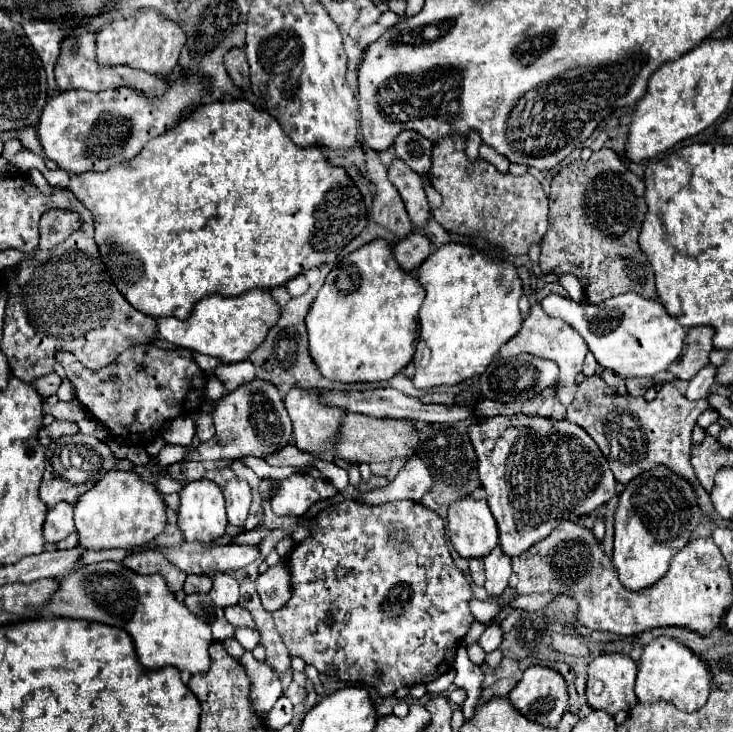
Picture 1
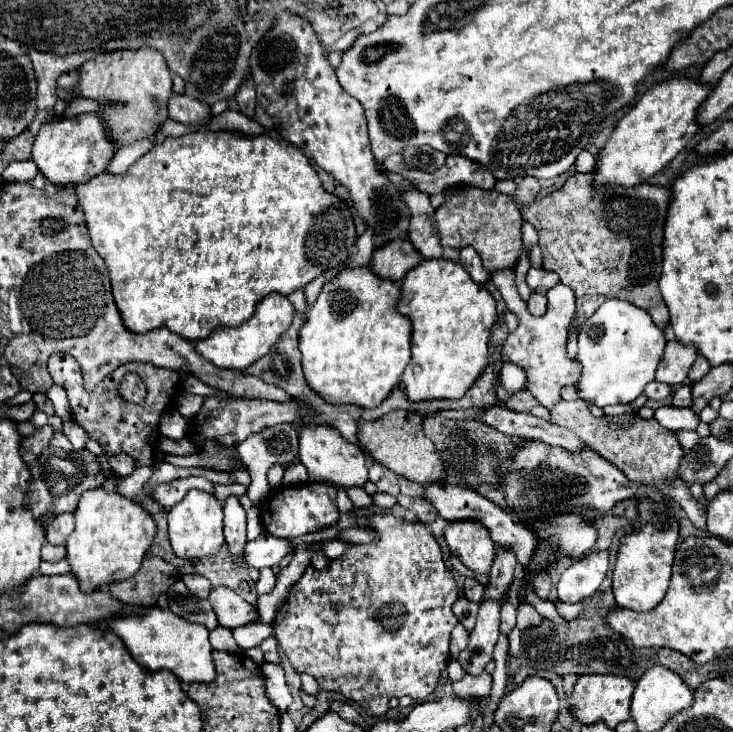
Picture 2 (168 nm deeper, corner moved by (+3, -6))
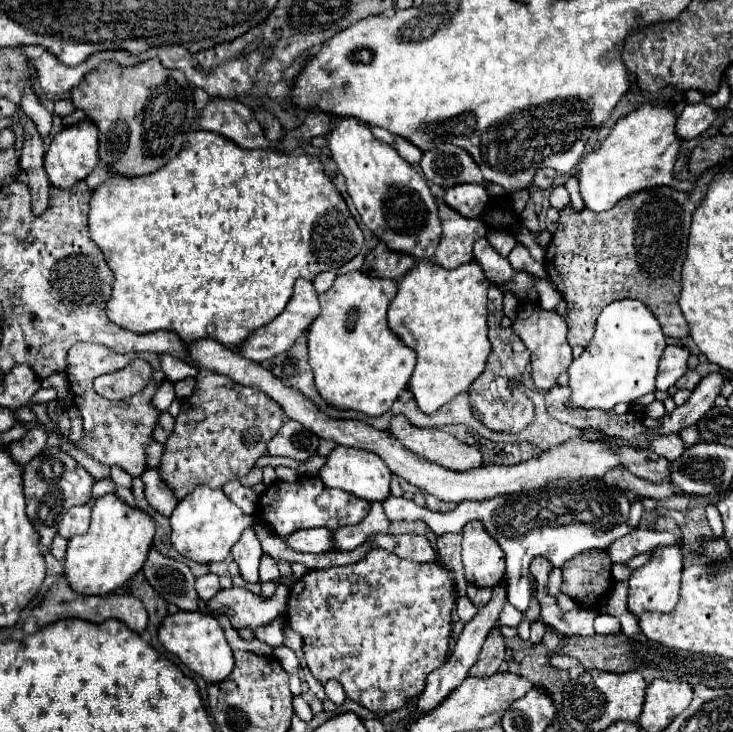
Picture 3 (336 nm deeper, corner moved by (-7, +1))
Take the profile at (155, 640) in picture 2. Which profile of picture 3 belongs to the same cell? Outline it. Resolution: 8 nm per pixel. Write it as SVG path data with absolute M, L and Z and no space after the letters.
M178 611L174 615L168 617L170 621L162 621L162 625L158 627L158 641L162 643L162 647L180 657L180 661L194 673L198 673L204 681L208 683L218 683L222 679L226 679L234 667L234 657L232 657L232 649L226 643L224 631L218 625L218 621L212 615L194 611Z

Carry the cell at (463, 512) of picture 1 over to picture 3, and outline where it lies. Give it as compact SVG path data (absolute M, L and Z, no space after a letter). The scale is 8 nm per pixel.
M470 521L462 529L462 563L468 583L494 587L504 579L504 553L484 525Z

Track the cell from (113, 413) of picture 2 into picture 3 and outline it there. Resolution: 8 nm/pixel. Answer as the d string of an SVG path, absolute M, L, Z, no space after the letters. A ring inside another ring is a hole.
M78 343L68 351L66 357L66 375L72 387L74 403L80 409L82 421L84 421L84 441L78 445L78 449L86 451L100 463L112 467L118 465L126 469L130 475L140 477L146 471L146 447L154 443L154 427L160 417L160 409L152 405L152 397L158 391L158 387L166 381L166 375L160 367L160 357L154 353L128 353L128 355L118 355L110 349L104 349L104 345L94 345L94 343ZM134 359L144 359L154 367L154 379L148 383L148 387L140 393L136 393L130 399L124 401L108 401L100 397L92 389L92 381L98 375L104 373L114 373L124 369L128 363Z

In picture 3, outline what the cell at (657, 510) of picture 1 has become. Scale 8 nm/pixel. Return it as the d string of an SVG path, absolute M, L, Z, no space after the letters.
M658 545L652 549L652 557L646 565L638 567L630 579L630 595L628 595L628 609L634 615L644 611L660 611L670 613L678 603L678 589L680 589L680 573L682 573L682 553L676 545Z

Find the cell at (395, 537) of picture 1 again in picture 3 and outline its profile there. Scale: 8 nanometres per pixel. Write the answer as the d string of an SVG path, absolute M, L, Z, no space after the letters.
M372 549L368 551L360 561L340 567L340 569L312 569L308 571L304 577L296 579L296 583L290 587L290 595L288 595L288 605L286 605L286 621L288 627L298 633L304 641L304 657L306 663L312 671L312 675L320 681L326 683L328 679L336 679L338 683L342 683L346 697L352 701L358 701L360 705L368 707L370 711L378 713L378 715L386 715L390 711L396 711L400 707L406 705L408 699L418 697L424 687L426 687L426 677L442 667L446 663L448 657L448 645L450 645L450 633L452 633L452 613L456 607L456 583L454 583L454 571L442 563L418 563L418 561L410 561L404 557L398 557L386 549Z

